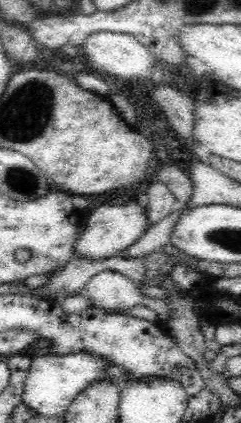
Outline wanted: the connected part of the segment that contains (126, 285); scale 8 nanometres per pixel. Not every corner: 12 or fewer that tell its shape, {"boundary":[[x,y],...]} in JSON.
{"boundary":[[97,273],[84,294],[93,306],[127,314],[138,305],[163,319],[169,305],[146,296],[129,277]]}

